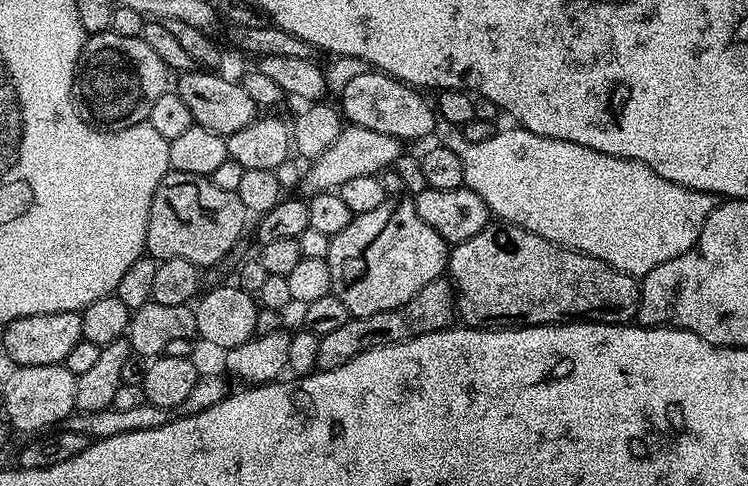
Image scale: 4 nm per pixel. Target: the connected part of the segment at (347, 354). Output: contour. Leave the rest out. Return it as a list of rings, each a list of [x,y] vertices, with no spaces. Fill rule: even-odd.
[[[441,278],[422,286],[410,302],[398,306],[394,310],[382,310],[378,314],[369,316],[357,316],[350,318],[346,326],[340,327],[339,330],[333,330],[332,333],[319,337],[316,343],[316,365],[315,367],[321,372],[334,370],[350,358],[362,354],[371,348],[377,348],[383,344],[397,344],[406,342],[415,336],[421,336],[427,332],[441,332],[443,328],[453,327],[457,319],[458,309],[456,306],[456,293],[447,279]]]

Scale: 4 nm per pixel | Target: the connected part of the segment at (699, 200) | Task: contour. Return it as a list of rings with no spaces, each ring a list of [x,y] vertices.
[[[440,120],[435,135],[444,136],[443,143],[460,153],[464,187],[472,188],[480,195],[493,217],[530,230],[561,248],[585,252],[627,276],[642,278],[654,270],[654,266],[662,266],[662,262],[686,254],[686,250],[698,242],[706,218],[710,218],[717,206],[711,192],[678,186],[650,170],[648,164],[602,154],[574,142],[539,136],[519,126],[511,127],[505,132],[498,130],[486,138],[486,142],[466,144],[461,129]]]

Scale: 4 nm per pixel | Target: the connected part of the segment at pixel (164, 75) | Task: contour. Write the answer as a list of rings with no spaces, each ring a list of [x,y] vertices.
[[[109,30],[85,39],[80,61],[76,64],[74,88],[83,115],[93,125],[104,130],[119,130],[147,121],[155,100],[169,91],[168,76],[170,70],[143,38],[126,38]]]

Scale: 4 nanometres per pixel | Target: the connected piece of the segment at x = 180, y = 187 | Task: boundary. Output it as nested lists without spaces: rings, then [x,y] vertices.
[[[169,171],[168,175],[162,178],[162,182],[150,202],[144,246],[147,255],[157,262],[166,258],[186,258],[186,262],[194,262],[197,266],[216,264],[239,242],[240,235],[244,232],[244,223],[247,220],[250,220],[250,214],[246,210],[246,206],[242,206],[242,198],[238,198],[236,192],[214,186],[211,178],[206,176]]]

